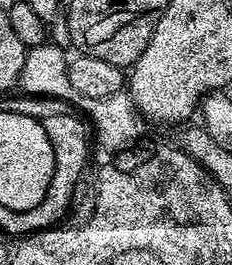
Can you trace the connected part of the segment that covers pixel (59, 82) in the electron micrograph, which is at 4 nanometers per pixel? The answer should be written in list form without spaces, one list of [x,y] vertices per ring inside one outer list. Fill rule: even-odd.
[[[43,44],[27,49],[24,68],[18,77],[20,90],[26,94],[43,94],[46,98],[63,98],[66,102],[78,104],[77,109],[92,123],[92,134],[96,139],[97,149],[99,146],[102,150],[124,149],[123,151],[125,151],[127,148],[133,147],[135,145],[134,138],[138,138],[142,134],[144,119],[134,109],[134,102],[130,99],[129,93],[123,92],[103,98],[79,98],[76,88],[72,88],[72,84],[68,80],[67,55],[62,55],[60,47],[50,45]]]

